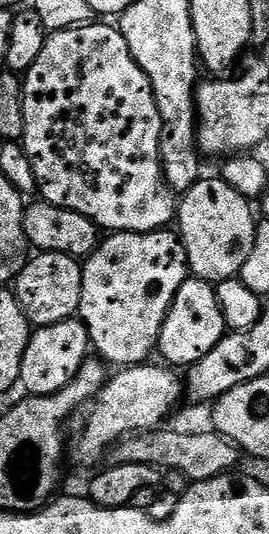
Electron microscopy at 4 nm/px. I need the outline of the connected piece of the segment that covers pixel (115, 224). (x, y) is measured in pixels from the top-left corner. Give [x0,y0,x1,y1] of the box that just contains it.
[22,20,178,234]

